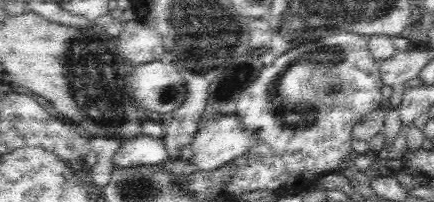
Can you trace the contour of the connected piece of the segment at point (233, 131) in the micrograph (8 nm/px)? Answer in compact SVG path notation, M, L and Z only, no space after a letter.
M234 114L222 116L218 122L209 122L209 124L201 126L192 142L189 143L192 158L187 161L190 162L190 165L194 165L195 173L214 172L250 148L250 139L244 135L244 129Z

